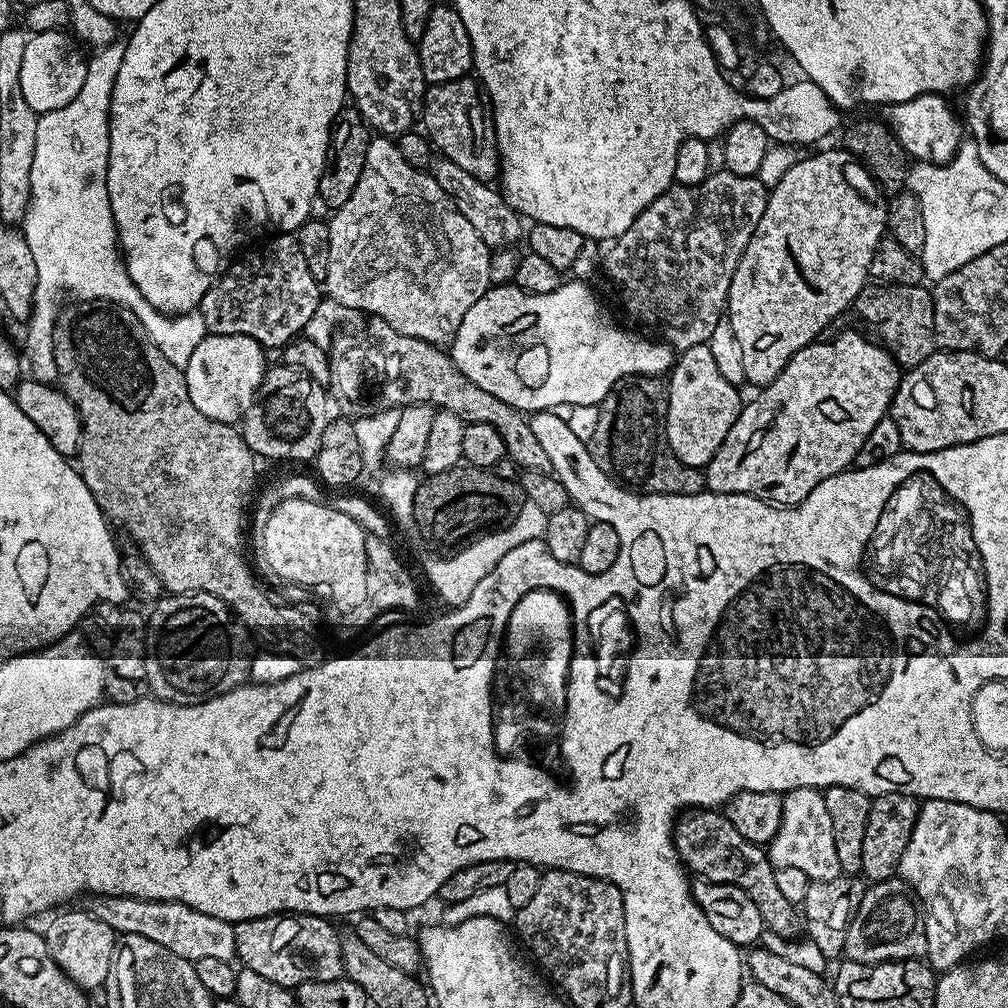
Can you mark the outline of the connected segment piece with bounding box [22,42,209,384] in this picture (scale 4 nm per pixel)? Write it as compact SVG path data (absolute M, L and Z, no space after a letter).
M113 42L107 44L104 48L97 48L87 57L88 69L86 70L86 82L82 82L82 90L78 90L78 94L74 98L74 102L66 102L66 106L62 106L58 110L50 110L40 116L38 122L38 135L34 138L34 162L30 166L30 202L28 209L22 221L22 233L26 238L26 246L30 246L30 254L34 254L34 262L38 266L38 282L34 290L34 306L32 308L32 316L26 321L28 333L24 336L24 346L28 350L26 352L26 364L32 367L30 372L31 379L40 380L44 384L52 384L57 379L56 363L54 362L54 326L56 325L57 315L65 303L66 297L64 292L73 292L77 301L82 300L99 300L110 304L118 304L121 308L128 308L138 318L138 322L142 322L142 326L146 330L146 334L154 342L154 346L158 346L158 350L162 350L162 354L166 354L166 358L170 358L170 362L174 362L174 366L185 369L187 362L190 361L190 354L194 353L198 344L202 342L204 336L209 334L206 322L202 318L199 310L194 312L183 312L180 316L170 317L164 312L154 310L154 306L150 306L150 302L146 302L146 298L142 298L142 290L138 290L138 286L134 286L134 282L128 273L128 265L124 263L120 241L116 235L116 223L114 222L114 214L110 206L110 194L106 186L106 178L108 177L108 155L110 154L110 134L108 133L108 115L110 114L110 102L112 101L112 91L114 90L114 78L118 74L118 66L120 65L120 57L122 48L119 43Z

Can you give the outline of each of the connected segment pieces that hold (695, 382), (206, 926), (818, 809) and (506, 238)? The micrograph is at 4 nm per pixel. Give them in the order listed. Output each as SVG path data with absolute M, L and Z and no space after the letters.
M707 344L685 348L675 357L666 387L666 434L670 450L674 450L679 460L686 462L686 466L703 470L708 467L718 446L722 446L726 434L730 434L730 426L734 426L738 418L742 407L741 389L722 378L718 362L714 362L714 354L710 354Z
M129 896L87 897L86 910L98 922L106 922L120 936L138 934L166 946L166 950L178 954L178 958L196 961L198 958L222 958L232 960L236 955L235 930L233 925L222 918L202 914L177 900L139 900Z
M800 787L783 793L782 826L767 845L768 861L773 869L795 866L808 876L809 881L829 880L841 876L838 866L838 850L834 850L834 829L830 826L830 814L826 814L826 802L821 789Z
M437 155L433 159L430 174L436 179L438 186L442 186L442 190L446 190L446 194L454 202L454 206L458 206L462 218L466 218L466 222L470 222L470 226L474 226L478 238L482 238L482 242L486 242L488 249L511 248L519 245L519 240L521 243L526 232L522 217L504 201L503 195L491 183L474 178L474 174L466 174L466 170L462 170L462 166L454 166L454 162L450 162L442 155Z

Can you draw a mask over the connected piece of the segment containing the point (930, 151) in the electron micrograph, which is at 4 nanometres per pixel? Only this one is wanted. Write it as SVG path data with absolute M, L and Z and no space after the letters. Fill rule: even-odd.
M931 92L918 98L910 98L910 102L898 102L887 105L883 109L882 119L888 129L895 134L898 142L908 151L909 157L916 162L930 164L946 164L952 160L960 148L962 137L962 120L947 104L943 95ZM957 116L957 117L956 117Z

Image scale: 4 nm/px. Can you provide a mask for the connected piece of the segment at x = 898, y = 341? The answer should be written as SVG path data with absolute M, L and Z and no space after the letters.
M869 283L856 295L855 312L871 339L885 348L901 369L917 368L938 350L934 334L934 302L927 287Z

